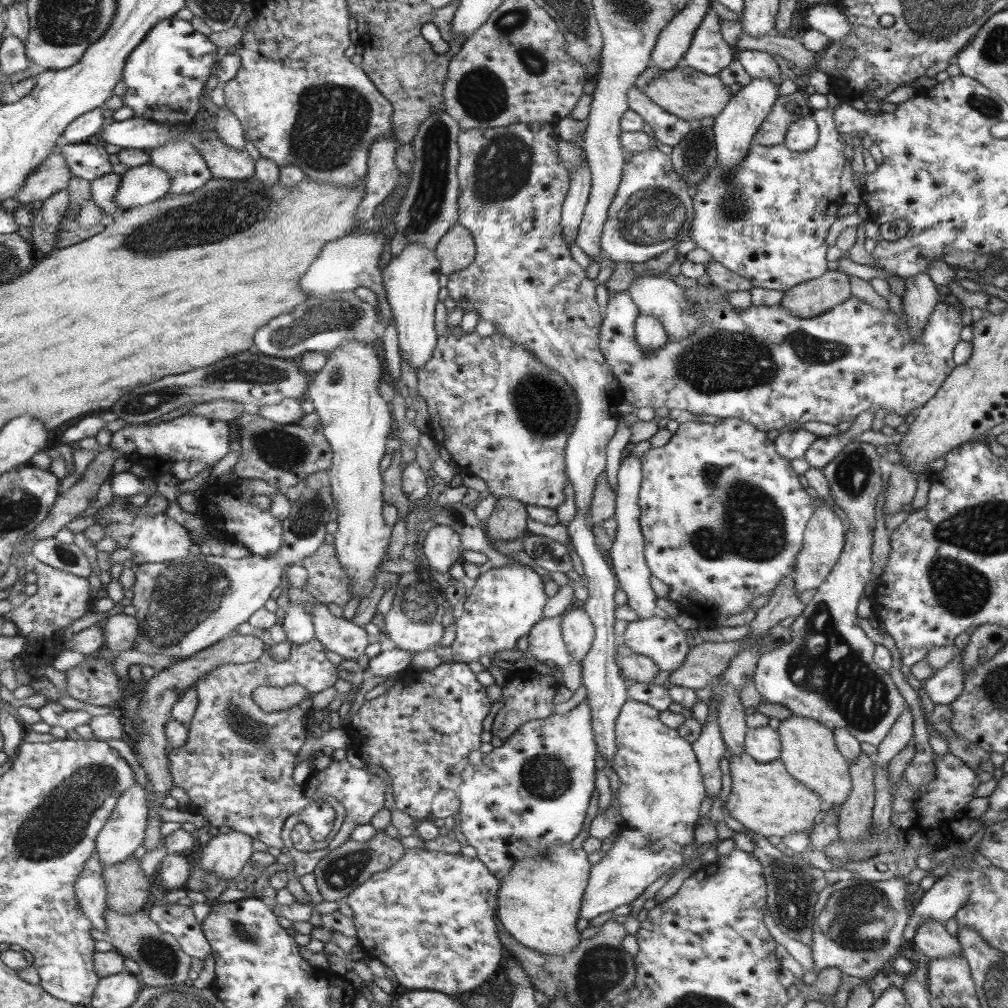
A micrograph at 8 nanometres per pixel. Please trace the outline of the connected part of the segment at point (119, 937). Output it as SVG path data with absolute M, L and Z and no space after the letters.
M110 906L107 907L107 940L116 952L134 960L140 967L139 976L143 985L149 987L165 987L182 985L189 978L192 969L192 956L186 953L180 942L167 932L163 932L157 922L151 919L148 908L138 910L132 914L119 914Z

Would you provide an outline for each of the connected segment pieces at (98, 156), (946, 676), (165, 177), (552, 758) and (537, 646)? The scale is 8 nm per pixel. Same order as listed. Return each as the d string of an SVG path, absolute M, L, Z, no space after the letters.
M62 141L59 143L57 151L65 153L67 164L69 164L74 177L83 178L93 183L93 180L113 173L113 164L109 162L107 150L103 145L68 144Z
M961 652L947 664L947 667L935 671L922 683L923 690L933 705L949 706L962 693L964 678L959 662L961 662Z
M153 164L128 169L117 193L117 206L121 211L147 205L164 198L171 191L171 178L163 168Z
M585 697L580 704L575 708L567 710L565 714L557 715L552 713L551 716L543 720L529 720L529 722L519 725L509 736L505 739L501 746L493 747L492 750L486 753L481 753L481 759L474 764L467 764L464 770L464 782L459 788L460 811L458 814L458 826L460 832L465 836L467 844L475 849L476 857L485 865L497 880L504 880L506 876L512 871L512 866L520 860L536 858L542 856L549 848L553 846L561 846L562 844L569 844L581 830L581 824L585 820L585 810L593 792L593 760L595 760L595 736L591 732L592 710L587 704Z
M562 615L541 618L528 632L527 650L524 656L541 663L549 660L561 671L571 664L573 658L569 657L567 646L564 644L561 621Z

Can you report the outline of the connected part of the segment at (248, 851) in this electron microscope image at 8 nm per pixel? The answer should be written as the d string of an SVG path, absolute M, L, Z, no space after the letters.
M231 830L217 834L202 851L202 869L214 872L221 878L237 878L243 868L252 860L252 836Z

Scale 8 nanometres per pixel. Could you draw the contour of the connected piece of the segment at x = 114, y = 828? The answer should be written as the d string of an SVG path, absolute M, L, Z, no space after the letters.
M139 784L133 786L123 794L116 806L114 815L100 832L97 841L96 853L104 866L129 860L137 852L137 848L144 844L146 831L148 830L148 814L150 813L148 800L147 790Z

